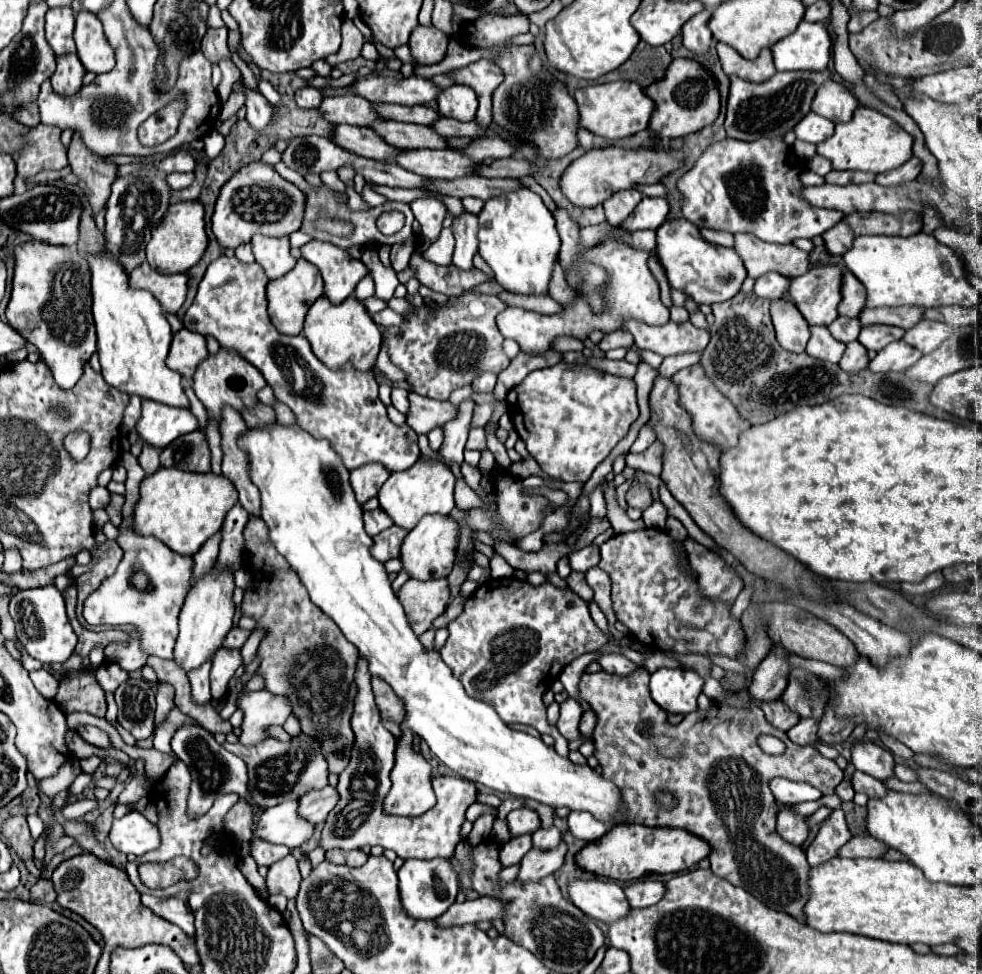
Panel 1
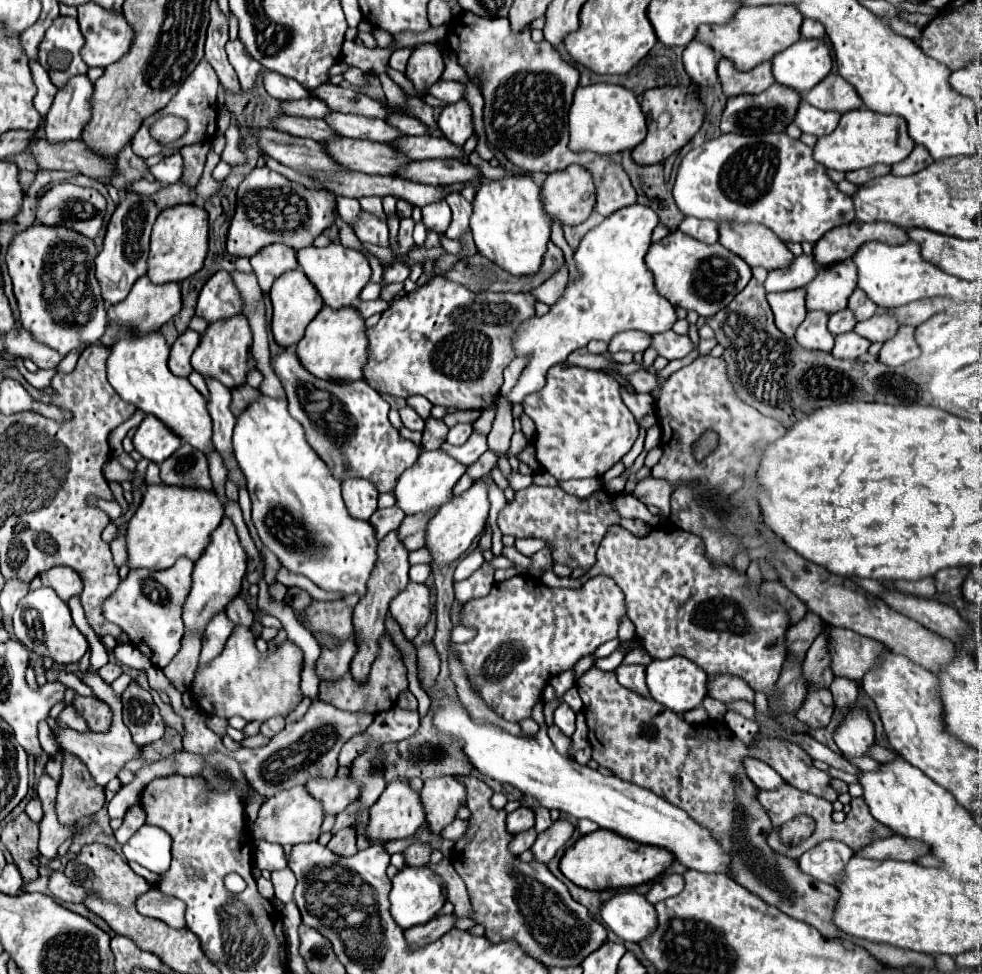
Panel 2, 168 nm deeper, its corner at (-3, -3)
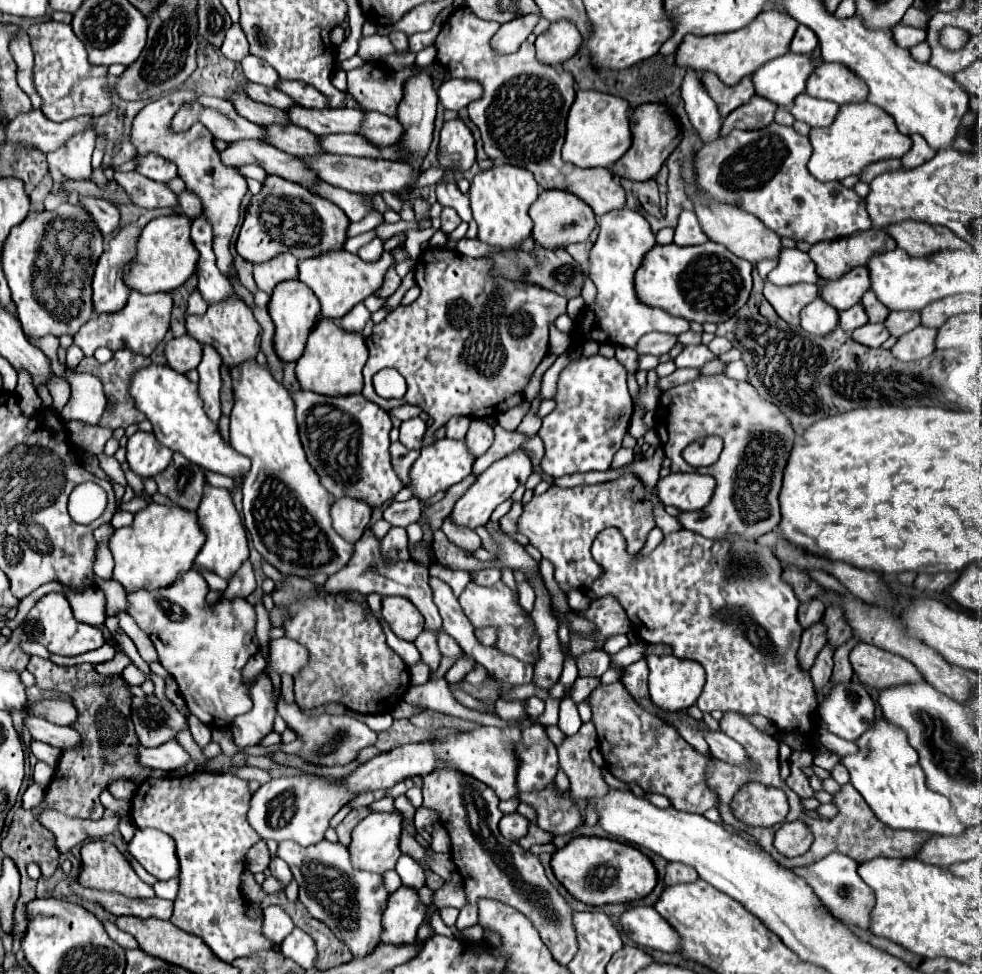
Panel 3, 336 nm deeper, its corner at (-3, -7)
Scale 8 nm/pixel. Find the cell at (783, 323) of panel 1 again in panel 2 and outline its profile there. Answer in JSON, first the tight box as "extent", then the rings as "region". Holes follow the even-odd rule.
{"extent":[766,288,806,338],"region":[[[796,288],[796,290],[786,290],[786,292],[770,292],[766,294],[768,304],[776,316],[776,326],[792,338],[796,328],[802,324],[806,318],[806,288]]]}

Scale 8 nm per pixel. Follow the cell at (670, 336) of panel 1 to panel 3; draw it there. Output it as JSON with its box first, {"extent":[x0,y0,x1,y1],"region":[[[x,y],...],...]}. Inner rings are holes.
{"extent":[674,344,712,368],"region":[[[700,344],[700,346],[684,346],[682,352],[674,358],[674,362],[676,368],[698,368],[710,358],[712,358],[710,350],[704,344]]]}

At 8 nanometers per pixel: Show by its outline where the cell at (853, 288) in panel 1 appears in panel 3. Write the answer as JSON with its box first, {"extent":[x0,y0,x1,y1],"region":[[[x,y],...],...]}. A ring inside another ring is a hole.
{"extent":[862,290,888,322],"region":[[[870,290],[862,296],[862,306],[868,314],[868,322],[884,322],[888,316],[886,306],[882,306],[882,302],[878,302],[874,292],[870,292]]]}

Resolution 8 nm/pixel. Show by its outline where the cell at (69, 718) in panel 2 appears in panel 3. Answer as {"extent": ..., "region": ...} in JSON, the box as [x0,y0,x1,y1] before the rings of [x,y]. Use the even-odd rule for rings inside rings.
{"extent":[14,700,78,732],"region":[[[42,700],[42,702],[34,704],[32,710],[24,710],[22,714],[14,712],[14,720],[18,724],[18,732],[20,732],[20,724],[22,724],[22,720],[26,718],[28,712],[36,714],[36,716],[42,716],[42,718],[48,718],[50,722],[60,724],[60,726],[72,726],[76,722],[76,718],[78,718],[76,708],[68,700]]]}

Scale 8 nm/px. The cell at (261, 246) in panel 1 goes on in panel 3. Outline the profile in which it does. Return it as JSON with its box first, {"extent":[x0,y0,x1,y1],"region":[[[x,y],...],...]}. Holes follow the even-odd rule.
{"extent":[254,254,298,294],"region":[[[280,254],[270,262],[254,266],[254,280],[258,288],[262,288],[268,294],[272,294],[276,284],[292,280],[296,276],[298,276],[298,258],[294,258],[292,254]]]}

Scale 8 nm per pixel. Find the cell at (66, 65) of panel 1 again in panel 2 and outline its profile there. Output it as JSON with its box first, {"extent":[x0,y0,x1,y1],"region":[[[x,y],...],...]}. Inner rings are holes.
{"extent":[44,74,94,144],"region":[[[86,74],[74,76],[62,90],[58,90],[44,126],[50,144],[82,138],[82,132],[92,118],[92,92],[94,86]]]}

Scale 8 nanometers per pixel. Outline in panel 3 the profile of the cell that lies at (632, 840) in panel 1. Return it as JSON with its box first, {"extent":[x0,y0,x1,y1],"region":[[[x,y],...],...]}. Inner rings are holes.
{"extent":[550,836,658,906],"region":[[[576,836],[564,848],[556,850],[550,860],[554,876],[564,888],[580,902],[588,906],[602,904],[626,904],[648,896],[658,880],[652,860],[630,844],[622,844],[610,838],[598,836]]]}

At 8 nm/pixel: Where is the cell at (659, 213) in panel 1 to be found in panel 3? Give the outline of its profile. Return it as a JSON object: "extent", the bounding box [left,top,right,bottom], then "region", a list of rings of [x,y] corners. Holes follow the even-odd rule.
{"extent":[572,208,690,348],"region":[[[622,208],[604,214],[598,226],[600,234],[590,250],[590,268],[588,268],[588,276],[596,284],[598,294],[596,300],[584,308],[580,322],[576,320],[576,328],[572,332],[574,340],[578,344],[598,342],[598,344],[632,348],[638,342],[638,338],[648,332],[664,332],[664,334],[686,332],[690,326],[684,318],[672,316],[662,308],[654,308],[640,302],[634,292],[634,274],[642,266],[642,260],[648,254],[648,250],[656,244],[648,220],[630,208]]]}

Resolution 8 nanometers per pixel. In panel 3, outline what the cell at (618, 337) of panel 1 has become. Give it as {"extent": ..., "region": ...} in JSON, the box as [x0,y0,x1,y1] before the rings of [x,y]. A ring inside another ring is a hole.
{"extent":[634,332,676,356],"region":[[[650,332],[650,334],[644,334],[638,340],[638,346],[634,346],[634,350],[638,354],[654,354],[654,356],[660,356],[660,354],[666,354],[674,344],[676,344],[676,336],[660,334],[660,332]]]}

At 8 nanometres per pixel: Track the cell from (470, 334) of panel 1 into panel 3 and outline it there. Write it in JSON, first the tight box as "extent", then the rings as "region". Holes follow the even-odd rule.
{"extent":[362,248,568,426],"region":[[[428,248],[422,252],[414,272],[422,294],[410,306],[398,306],[384,322],[374,324],[372,334],[366,338],[370,356],[362,370],[364,398],[376,402],[384,410],[392,410],[402,404],[416,404],[440,426],[452,416],[498,416],[522,402],[522,390],[528,378],[548,352],[550,322],[566,312],[568,300],[534,284],[492,278],[486,274],[490,266],[492,264],[486,258],[468,258],[444,248]],[[382,368],[396,368],[404,376],[408,384],[404,398],[386,400],[374,394],[372,376]]]}

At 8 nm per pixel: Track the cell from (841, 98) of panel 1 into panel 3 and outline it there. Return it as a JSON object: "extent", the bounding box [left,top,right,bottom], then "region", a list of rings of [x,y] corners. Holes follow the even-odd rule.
{"extent":[806,64,866,106],"region":[[[820,64],[818,70],[806,82],[806,94],[836,102],[838,106],[864,102],[866,100],[866,84],[858,80],[848,68],[840,64]]]}

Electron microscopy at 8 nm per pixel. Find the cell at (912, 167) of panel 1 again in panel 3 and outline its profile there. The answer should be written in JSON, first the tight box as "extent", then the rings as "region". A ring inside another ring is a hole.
{"extent":[902,134,936,170],"region":[[[914,134],[910,138],[912,138],[912,148],[908,154],[902,156],[902,168],[904,170],[912,170],[916,166],[922,166],[924,162],[934,158],[934,154],[936,154],[920,134]]]}

